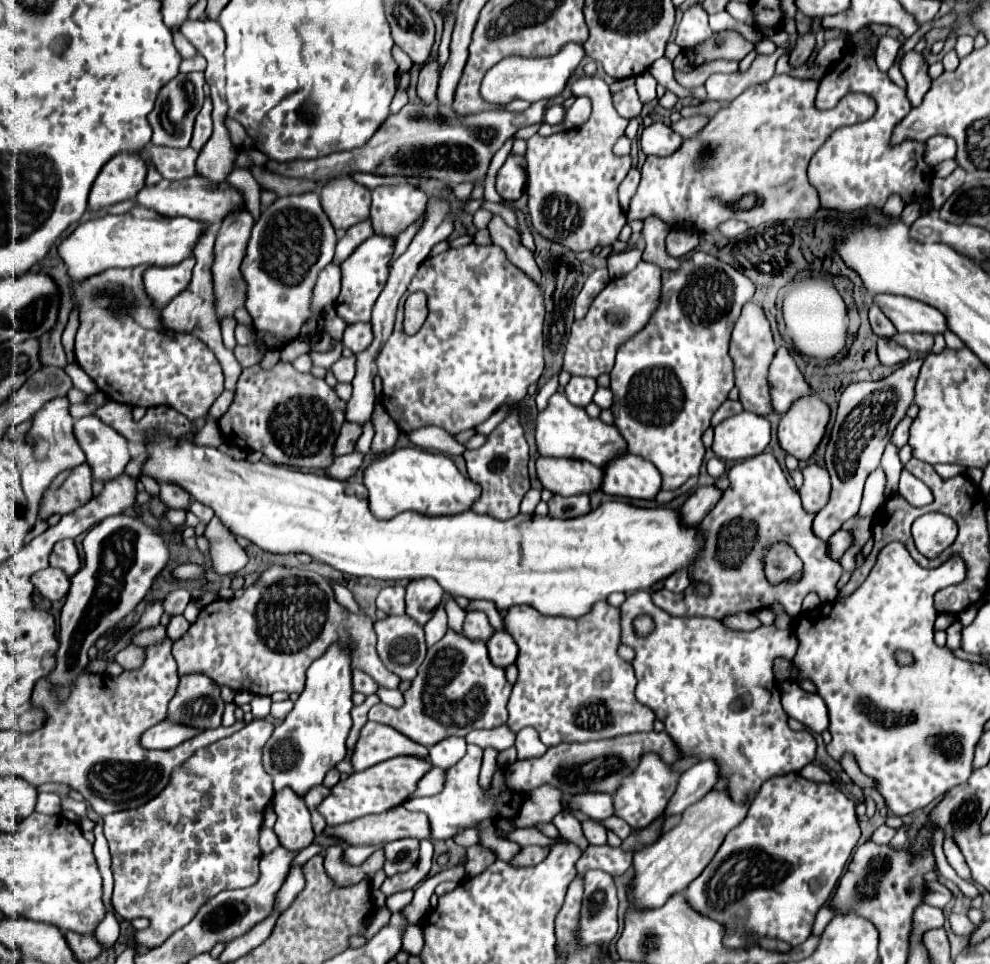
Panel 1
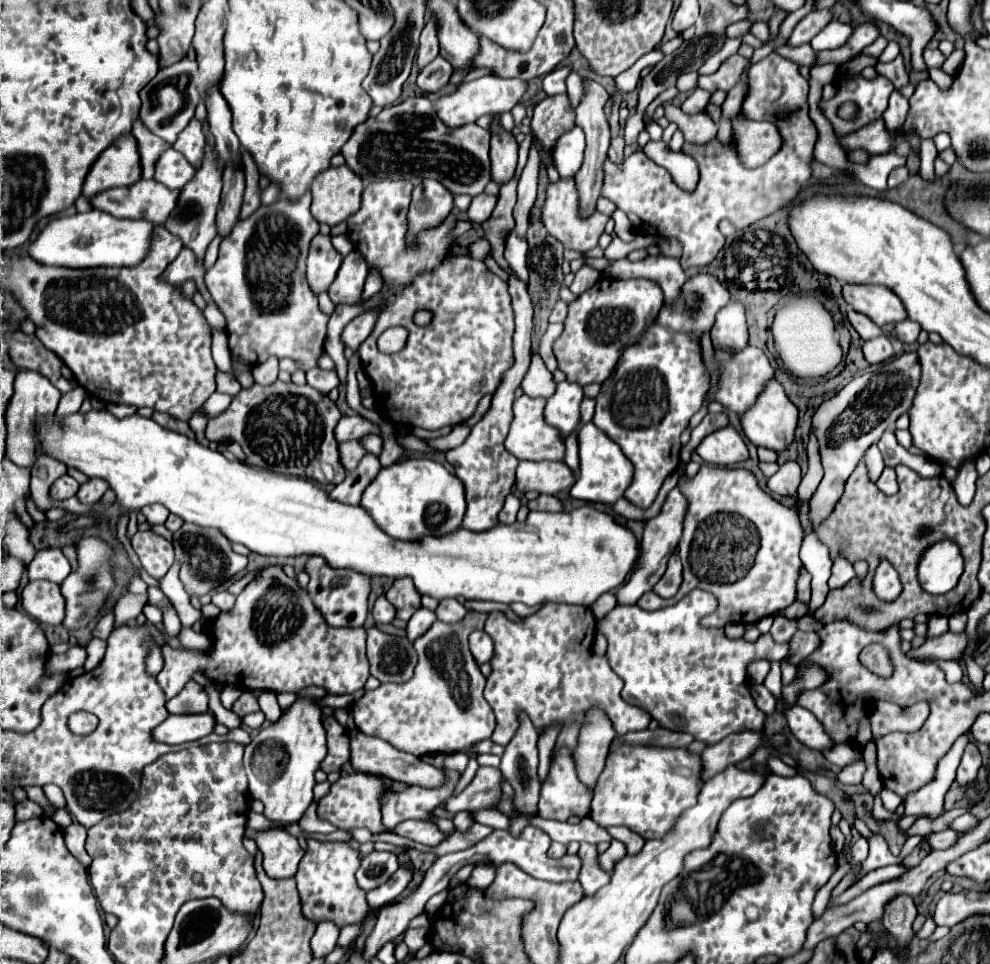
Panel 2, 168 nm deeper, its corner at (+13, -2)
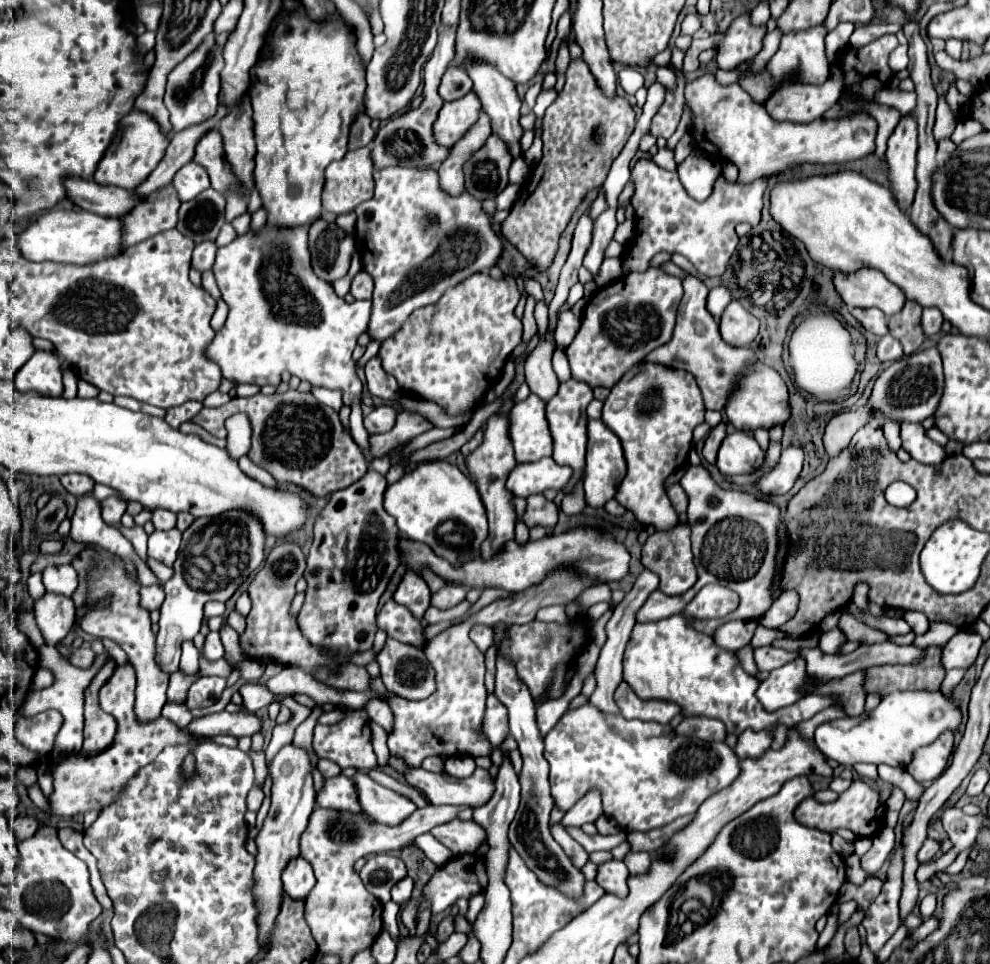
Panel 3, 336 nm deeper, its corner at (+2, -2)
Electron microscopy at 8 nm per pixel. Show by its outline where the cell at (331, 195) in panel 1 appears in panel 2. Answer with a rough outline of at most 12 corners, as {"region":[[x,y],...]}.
{"region":[[347,164],[321,172],[311,214],[337,226],[359,210],[363,180]]}

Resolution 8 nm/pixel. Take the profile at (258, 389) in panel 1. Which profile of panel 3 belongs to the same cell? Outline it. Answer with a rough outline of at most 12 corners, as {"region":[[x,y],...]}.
{"region":[[310,392],[232,398],[194,422],[226,438],[246,412],[248,456],[314,496],[368,470],[338,412]]}

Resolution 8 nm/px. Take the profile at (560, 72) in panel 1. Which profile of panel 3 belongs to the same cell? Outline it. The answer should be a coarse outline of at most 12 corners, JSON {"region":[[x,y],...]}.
{"region":[[476,92],[444,102],[434,124],[436,142],[454,146],[476,124]]}

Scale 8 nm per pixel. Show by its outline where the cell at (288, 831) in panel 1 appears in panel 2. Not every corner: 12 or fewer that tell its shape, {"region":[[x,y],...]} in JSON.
{"region":[[285,830],[255,836],[269,878],[295,876],[303,858],[297,838]]}

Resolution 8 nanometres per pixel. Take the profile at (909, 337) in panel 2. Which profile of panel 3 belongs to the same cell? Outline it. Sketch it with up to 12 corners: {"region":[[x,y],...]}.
{"region":[[936,308],[922,312],[922,332],[926,338],[938,334],[942,314]]}

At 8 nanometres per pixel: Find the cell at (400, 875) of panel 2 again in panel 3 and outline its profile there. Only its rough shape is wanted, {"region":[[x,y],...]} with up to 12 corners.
{"region":[[410,876],[396,882],[392,900],[400,906],[412,898],[414,880]]}

